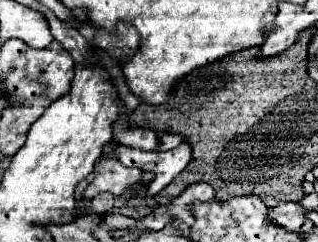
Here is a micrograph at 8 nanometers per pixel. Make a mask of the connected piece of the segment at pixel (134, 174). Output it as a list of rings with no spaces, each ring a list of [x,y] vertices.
[[[103,155],[103,159],[99,159],[95,163],[95,179],[91,181],[91,185],[87,185],[87,189],[83,191],[85,199],[93,199],[95,195],[109,191],[113,195],[123,195],[125,189],[131,189],[135,183],[139,183],[141,179],[141,169],[129,169],[121,163],[117,163],[115,159],[107,159]]]

